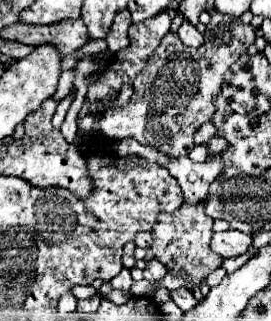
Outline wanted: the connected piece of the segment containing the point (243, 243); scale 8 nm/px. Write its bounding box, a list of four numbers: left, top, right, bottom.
[211,230,253,258]

